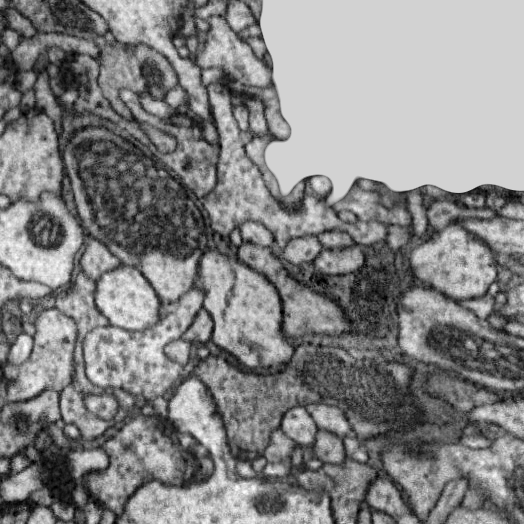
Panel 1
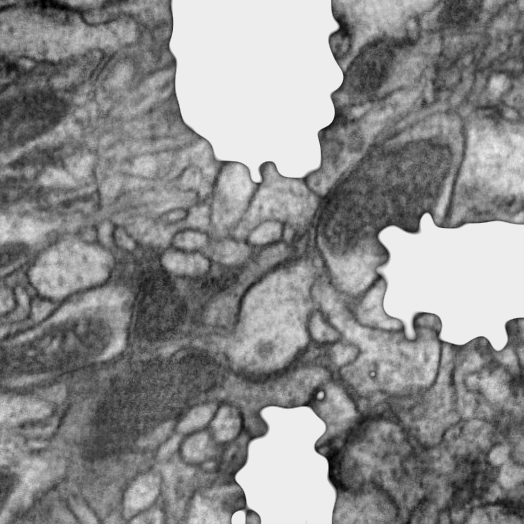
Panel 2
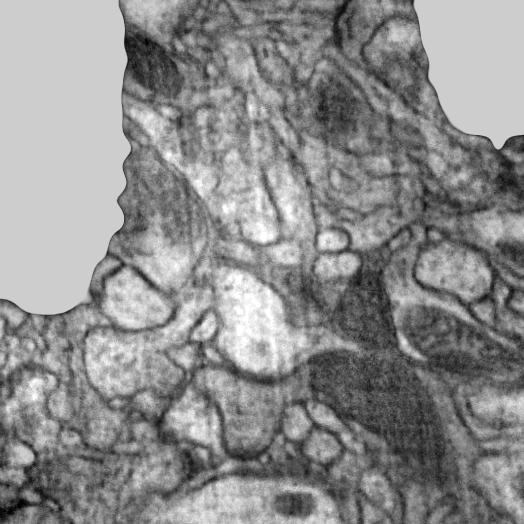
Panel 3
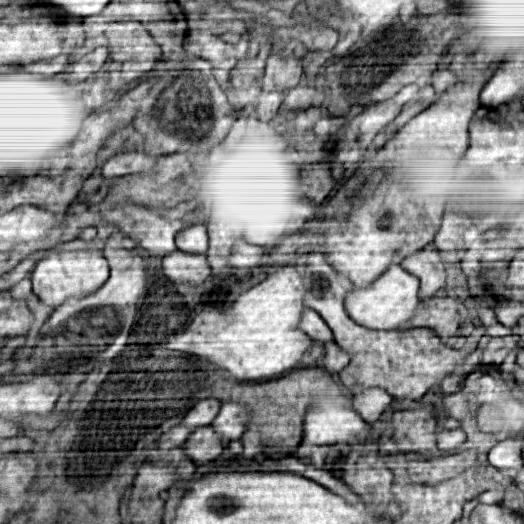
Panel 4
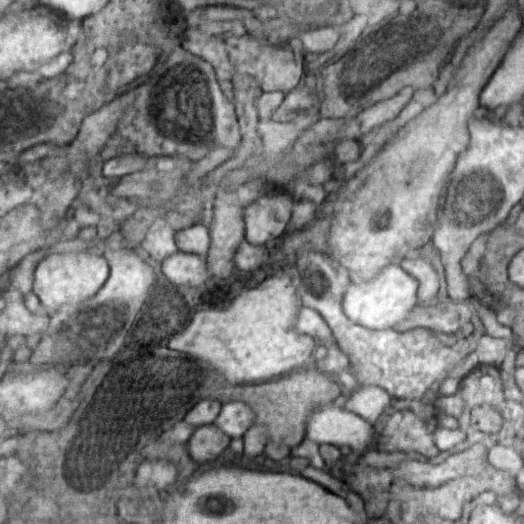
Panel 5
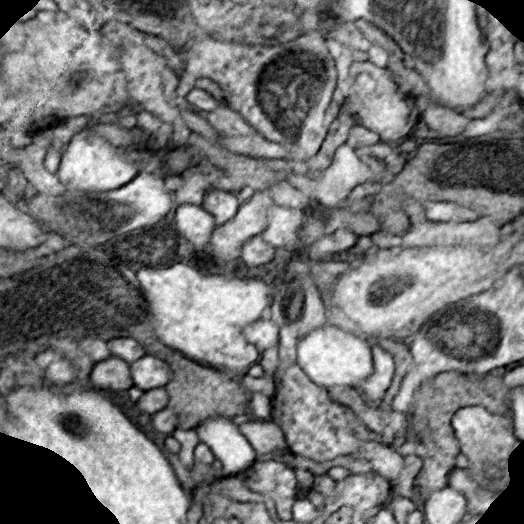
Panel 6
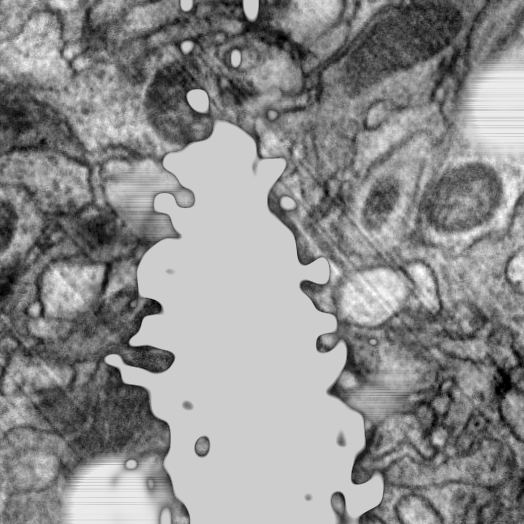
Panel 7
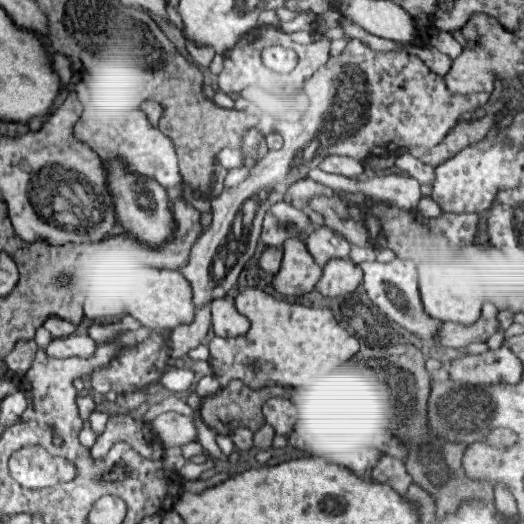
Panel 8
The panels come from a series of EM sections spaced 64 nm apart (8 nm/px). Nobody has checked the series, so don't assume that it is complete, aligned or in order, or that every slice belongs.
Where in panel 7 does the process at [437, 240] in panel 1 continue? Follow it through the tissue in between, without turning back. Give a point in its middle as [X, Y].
[68, 289]

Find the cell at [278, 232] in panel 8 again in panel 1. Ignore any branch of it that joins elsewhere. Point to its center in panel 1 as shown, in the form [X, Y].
[252, 232]

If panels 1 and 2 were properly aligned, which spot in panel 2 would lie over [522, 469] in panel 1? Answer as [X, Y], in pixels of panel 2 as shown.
[1, 469]

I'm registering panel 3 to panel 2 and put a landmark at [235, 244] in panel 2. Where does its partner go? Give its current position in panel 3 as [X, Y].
[288, 244]

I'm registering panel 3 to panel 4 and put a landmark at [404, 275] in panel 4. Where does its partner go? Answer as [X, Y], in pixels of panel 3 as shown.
[119, 275]

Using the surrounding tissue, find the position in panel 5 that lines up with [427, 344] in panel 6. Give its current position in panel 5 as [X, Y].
[444, 230]

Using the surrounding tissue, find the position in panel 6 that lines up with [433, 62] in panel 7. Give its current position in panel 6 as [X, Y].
[518, 203]

